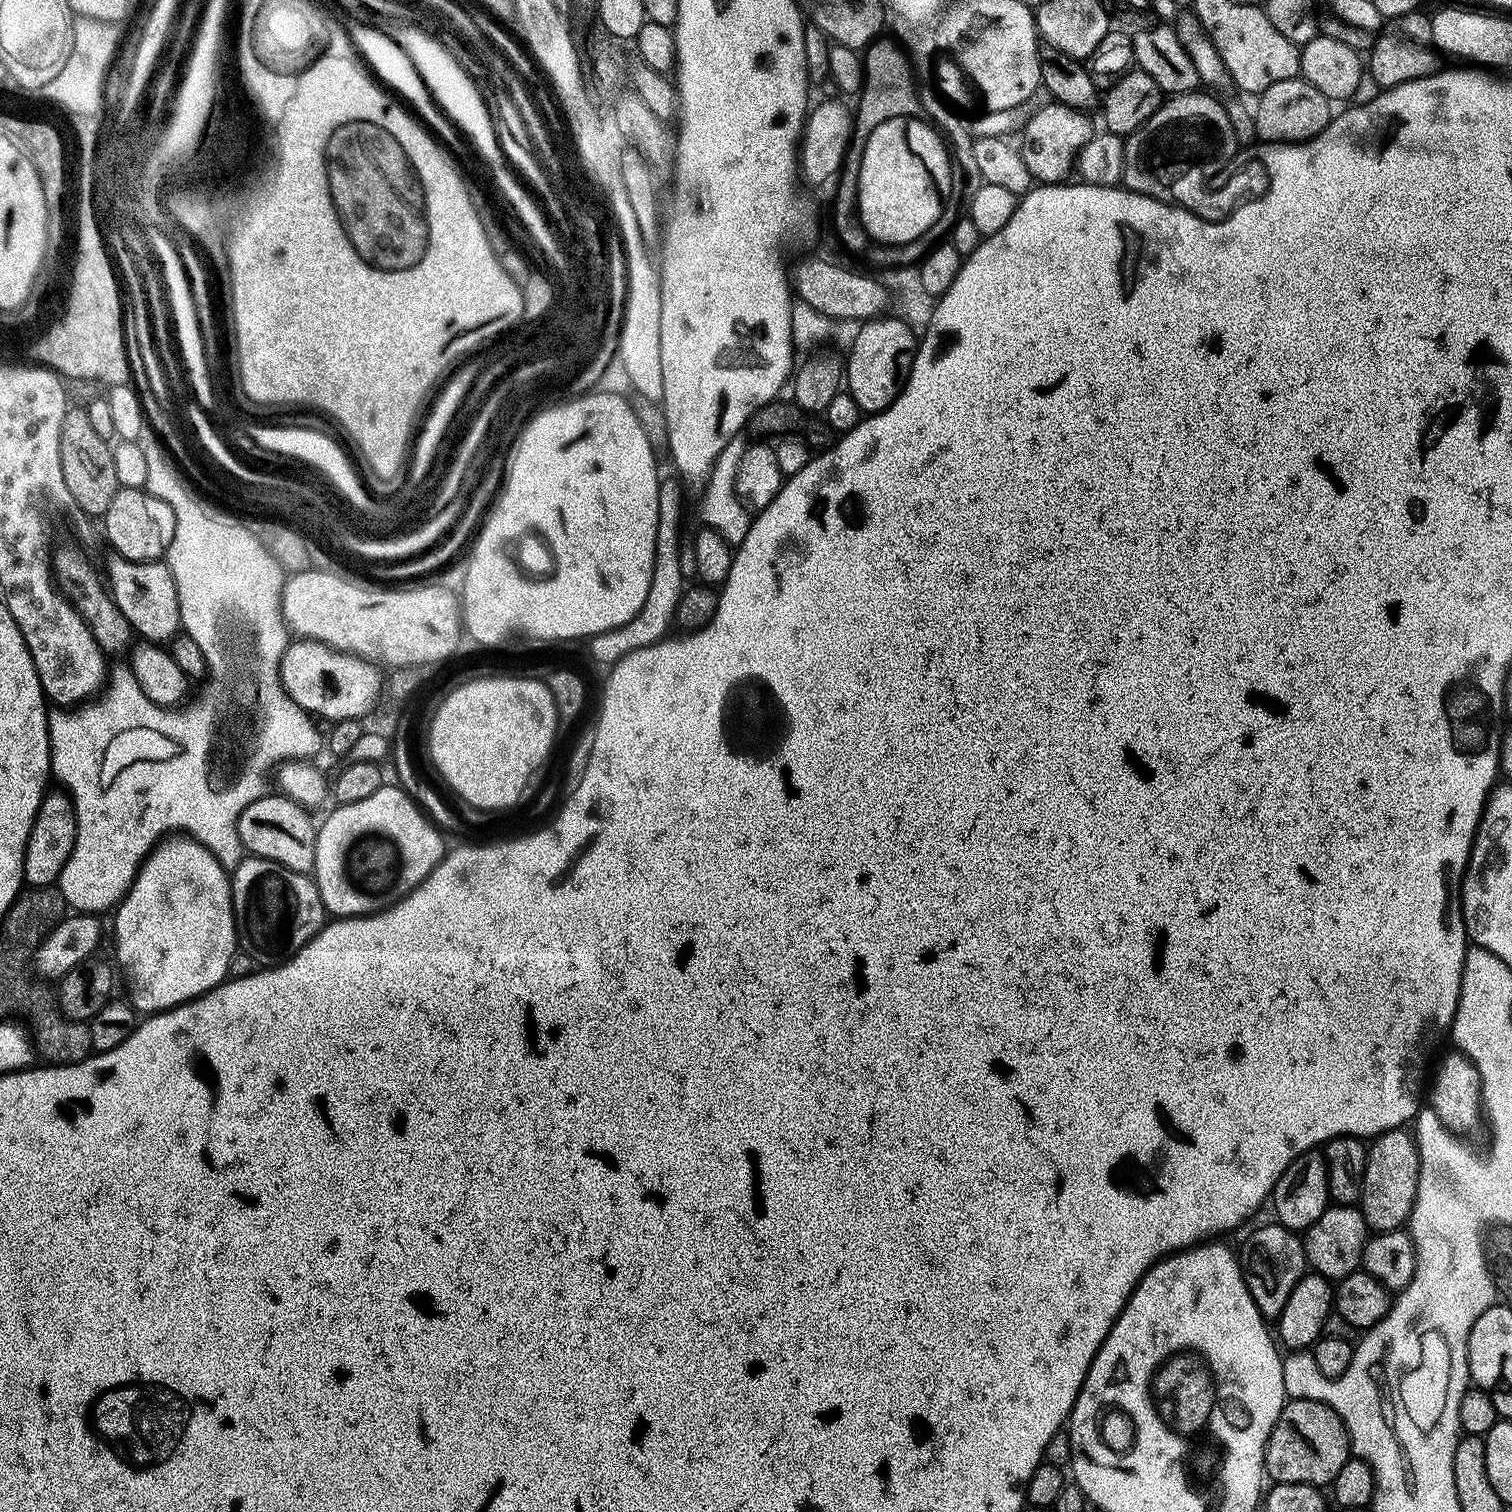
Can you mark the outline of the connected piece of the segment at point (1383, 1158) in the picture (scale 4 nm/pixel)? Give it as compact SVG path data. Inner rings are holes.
M1403 1129L1381 1132L1369 1143L1365 1151L1363 1182L1358 1201L1369 1231L1397 1231L1407 1221L1416 1197L1419 1170L1419 1152L1415 1141Z

